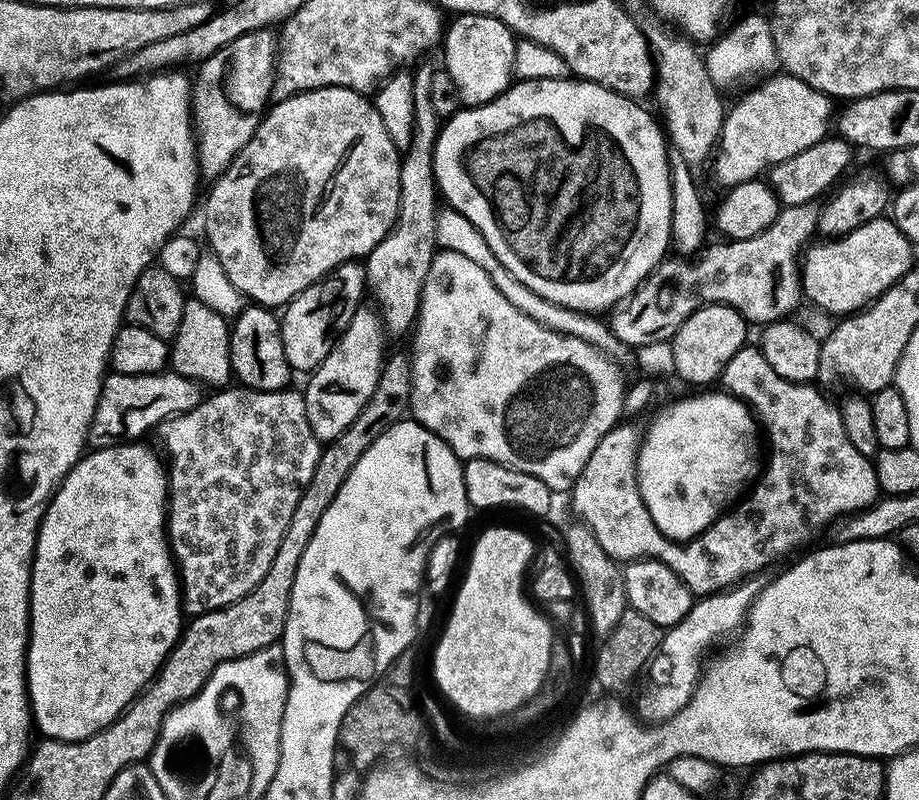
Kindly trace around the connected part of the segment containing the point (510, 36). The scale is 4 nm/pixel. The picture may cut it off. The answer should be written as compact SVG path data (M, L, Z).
M461 15L457 24L447 29L443 45L446 71L458 82L461 101L469 108L489 104L514 83L517 37L501 21L488 16Z

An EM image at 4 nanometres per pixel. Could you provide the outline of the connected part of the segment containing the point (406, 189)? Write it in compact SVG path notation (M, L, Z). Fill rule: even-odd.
M403 157L400 169L400 217L396 229L371 252L366 261L367 291L377 300L378 311L389 337L404 336L418 323L420 302L424 298L424 283L438 251L436 217L438 215L436 175L429 160Z

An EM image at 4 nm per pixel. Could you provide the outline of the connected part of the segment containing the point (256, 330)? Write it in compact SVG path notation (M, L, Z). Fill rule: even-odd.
M248 306L237 316L231 325L232 345L232 370L235 379L245 388L252 388L255 392L283 392L289 387L288 384L294 379L294 373L290 362L286 358L286 346L282 342L281 317L275 311L263 306Z

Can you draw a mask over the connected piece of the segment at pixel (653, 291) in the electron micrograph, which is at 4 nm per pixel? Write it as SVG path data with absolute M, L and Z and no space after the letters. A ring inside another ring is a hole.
M810 203L804 206L784 208L780 215L776 217L776 220L770 227L766 229L762 234L754 237L754 239L746 240L736 240L729 242L720 242L724 244L716 244L714 246L709 245L695 260L685 260L682 258L668 258L665 259L663 263L659 265L652 272L651 278L648 279L631 297L629 301L622 304L620 307L615 309L615 312L611 315L610 318L610 327L615 336L627 345L629 348L639 349L647 345L652 345L655 342L670 342L672 339L675 339L678 330L686 324L686 322L697 312L700 308L708 307L712 304L722 304L730 308L735 308L740 314L742 314L744 320L747 320L751 325L756 326L767 326L769 324L775 324L781 322L783 319L791 317L794 313L800 302L804 300L803 295L803 275L802 275L802 257L804 251L807 249L807 246L811 243L810 238L815 237L817 230L820 225L820 209L821 207L817 203Z

